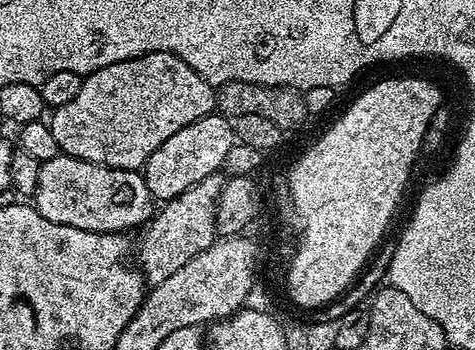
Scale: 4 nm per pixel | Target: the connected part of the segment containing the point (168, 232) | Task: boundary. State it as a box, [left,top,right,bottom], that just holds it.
[139,175,226,285]

